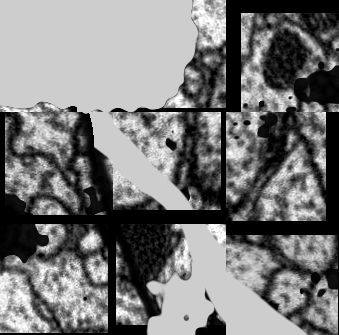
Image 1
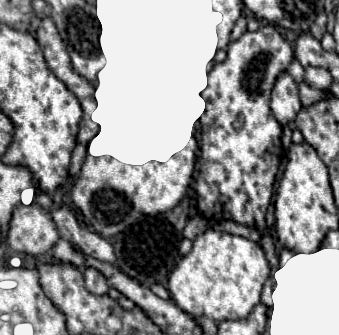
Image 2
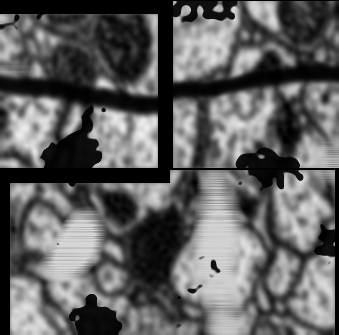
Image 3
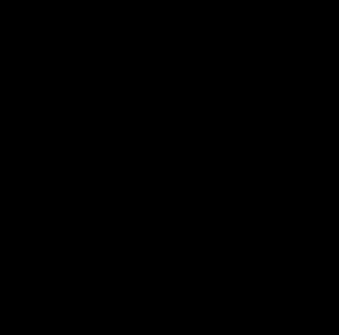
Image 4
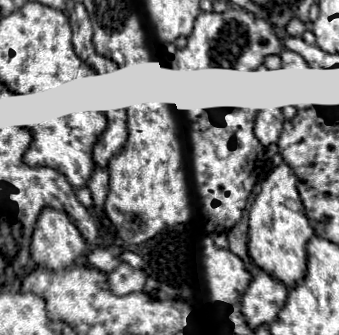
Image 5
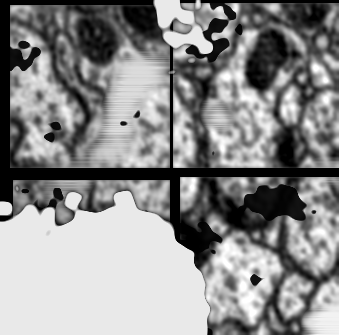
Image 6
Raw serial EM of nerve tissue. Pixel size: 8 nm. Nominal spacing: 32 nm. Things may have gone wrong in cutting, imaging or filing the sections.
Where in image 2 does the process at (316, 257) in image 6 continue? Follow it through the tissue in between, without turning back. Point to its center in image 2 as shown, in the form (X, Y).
(305, 211)

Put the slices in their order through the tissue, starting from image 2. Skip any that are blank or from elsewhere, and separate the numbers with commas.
2, 3, 5, 6, 1

